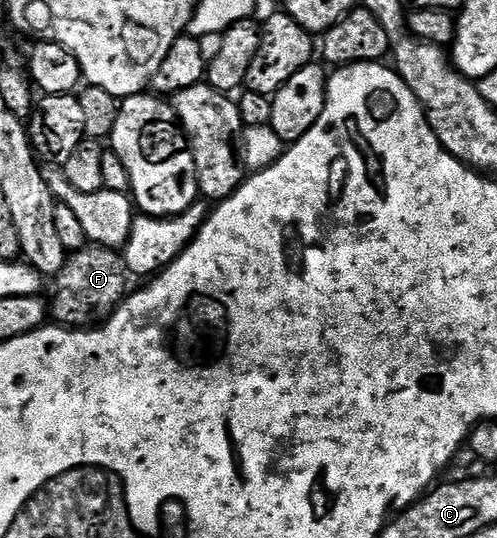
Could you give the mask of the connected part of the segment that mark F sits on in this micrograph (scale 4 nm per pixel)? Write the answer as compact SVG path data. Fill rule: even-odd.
M87 245L67 254L64 269L56 276L59 291L52 299L55 324L71 329L89 329L106 322L128 294L128 270L123 256L113 247Z

